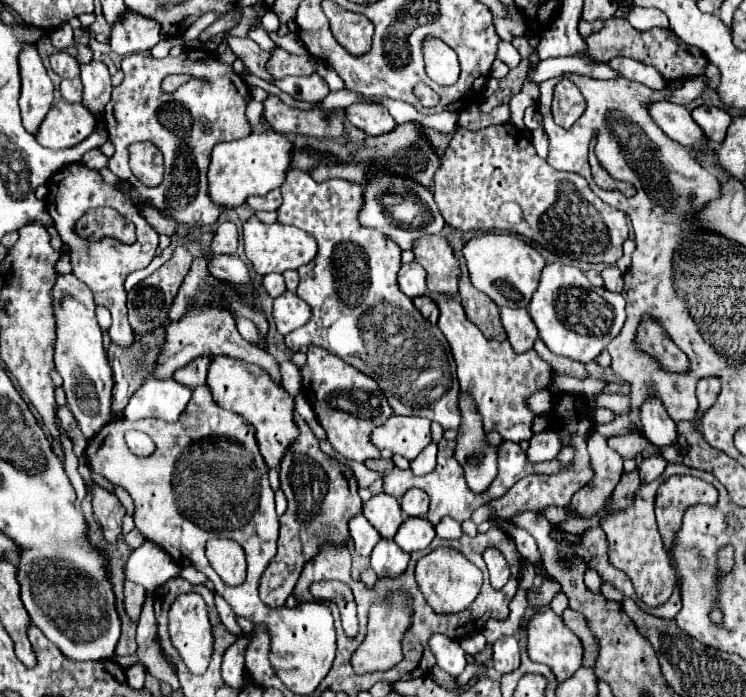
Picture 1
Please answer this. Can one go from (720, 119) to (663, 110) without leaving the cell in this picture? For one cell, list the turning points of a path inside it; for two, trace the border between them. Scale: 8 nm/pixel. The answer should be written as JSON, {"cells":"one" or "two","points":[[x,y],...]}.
{"cells":"two","points":[[691,112],[692,119],[698,124],[698,127],[700,127],[700,129],[704,132],[707,142],[711,143],[712,147]]}

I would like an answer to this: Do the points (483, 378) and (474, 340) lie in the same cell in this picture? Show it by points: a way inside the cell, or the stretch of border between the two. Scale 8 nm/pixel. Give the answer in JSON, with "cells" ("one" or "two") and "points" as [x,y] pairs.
{"cells":"one","points":[[484,377]]}

